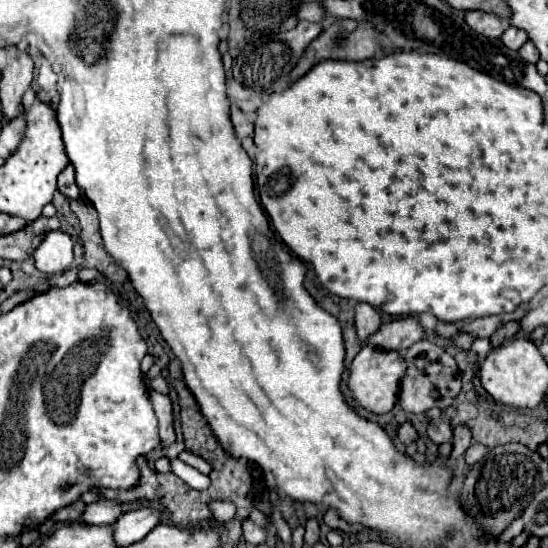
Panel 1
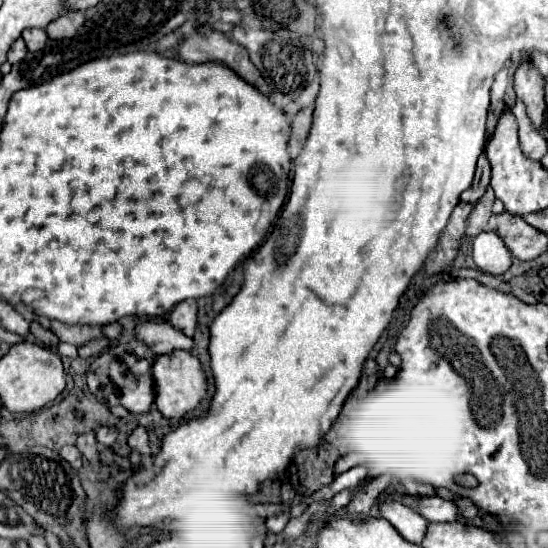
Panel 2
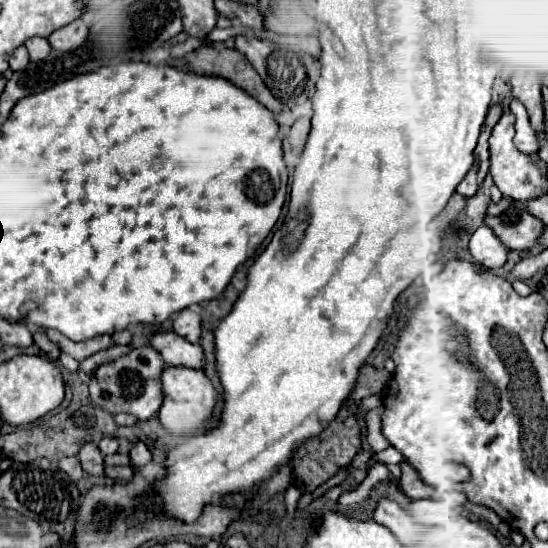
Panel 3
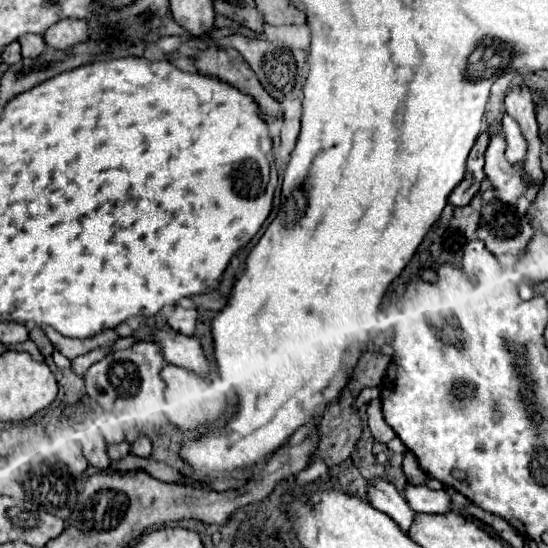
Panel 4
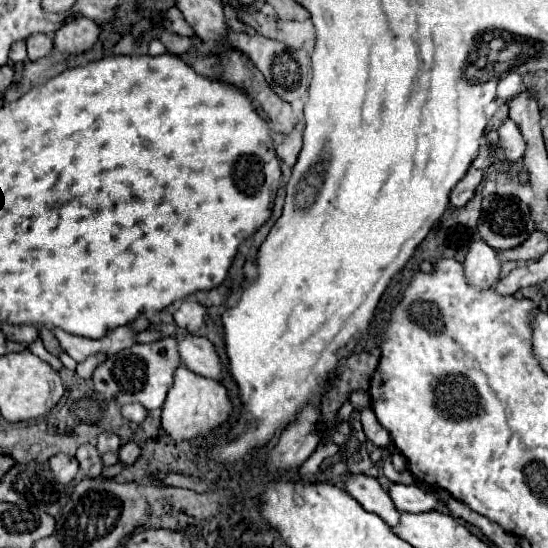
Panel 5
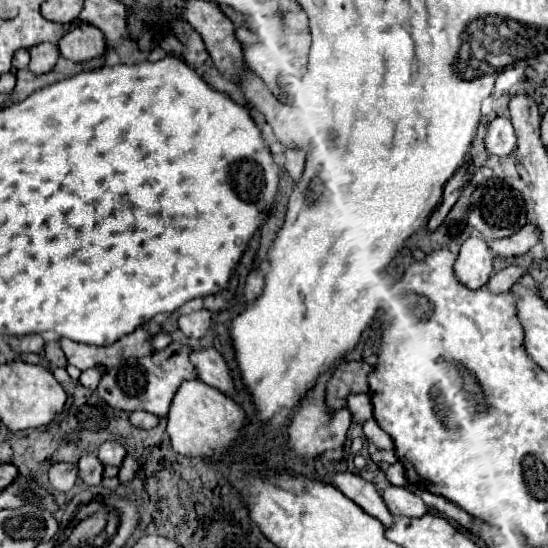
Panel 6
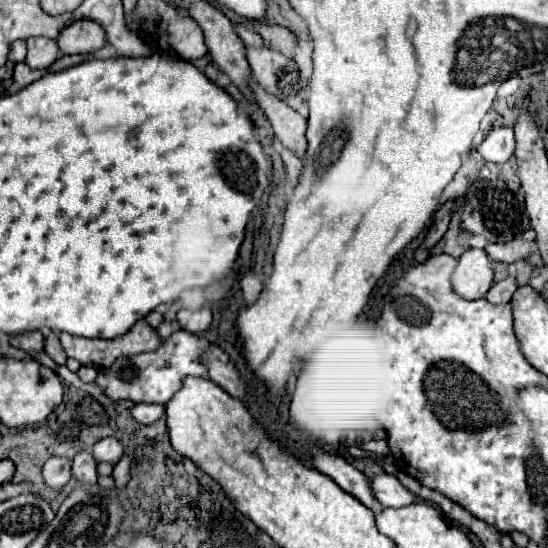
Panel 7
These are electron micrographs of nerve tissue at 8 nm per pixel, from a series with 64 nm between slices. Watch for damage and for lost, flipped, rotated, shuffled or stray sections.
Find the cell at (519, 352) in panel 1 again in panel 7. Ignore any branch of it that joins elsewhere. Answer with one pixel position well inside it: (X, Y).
(24, 392)

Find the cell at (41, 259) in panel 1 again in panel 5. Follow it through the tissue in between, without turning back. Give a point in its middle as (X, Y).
(482, 267)

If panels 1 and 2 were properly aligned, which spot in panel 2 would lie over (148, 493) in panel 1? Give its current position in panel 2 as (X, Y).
(399, 493)

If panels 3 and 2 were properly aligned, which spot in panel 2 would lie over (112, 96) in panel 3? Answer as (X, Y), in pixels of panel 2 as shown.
(111, 88)

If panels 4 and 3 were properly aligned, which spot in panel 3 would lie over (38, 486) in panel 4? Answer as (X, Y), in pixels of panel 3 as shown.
(33, 497)

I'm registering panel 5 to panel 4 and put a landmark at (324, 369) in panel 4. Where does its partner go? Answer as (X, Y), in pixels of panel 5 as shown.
(318, 372)

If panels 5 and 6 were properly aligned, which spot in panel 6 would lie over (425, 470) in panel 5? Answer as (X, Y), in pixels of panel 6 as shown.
(428, 477)

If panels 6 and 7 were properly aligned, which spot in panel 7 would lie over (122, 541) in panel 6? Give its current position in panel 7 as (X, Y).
(119, 534)

